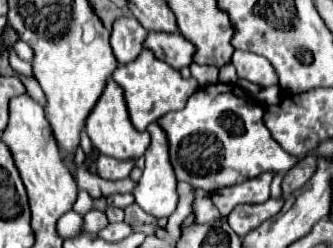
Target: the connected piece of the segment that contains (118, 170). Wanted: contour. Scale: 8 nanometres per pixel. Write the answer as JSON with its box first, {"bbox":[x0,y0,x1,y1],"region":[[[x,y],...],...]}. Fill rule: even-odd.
{"bbox":[97,156,135,180],"region":[[[99,156],[97,158],[97,176],[105,178],[105,180],[123,180],[129,176],[133,166],[135,166],[133,162],[115,162],[113,158]]]}

